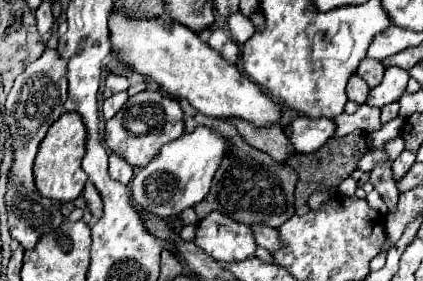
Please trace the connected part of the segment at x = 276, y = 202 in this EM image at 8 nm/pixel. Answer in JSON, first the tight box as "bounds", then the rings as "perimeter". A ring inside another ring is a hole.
{"bounds":[182,100,298,228],"perimeter":[[[182,100],[182,110],[186,114],[184,116],[186,118],[186,132],[192,132],[196,126],[202,124],[202,126],[214,128],[218,134],[232,140],[228,156],[226,156],[226,170],[216,172],[206,200],[202,200],[194,206],[194,212],[198,214],[200,220],[214,210],[218,210],[226,216],[230,216],[238,210],[248,210],[248,212],[254,212],[254,216],[234,218],[234,220],[238,220],[238,222],[248,220],[248,224],[260,222],[260,224],[268,224],[272,228],[278,228],[278,226],[282,226],[282,222],[286,222],[290,216],[294,216],[294,186],[296,186],[298,176],[290,166],[278,164],[266,152],[260,152],[260,150],[252,148],[250,144],[246,144],[244,138],[236,132],[236,128],[232,124],[226,124],[226,120],[202,116],[186,100]]]}

